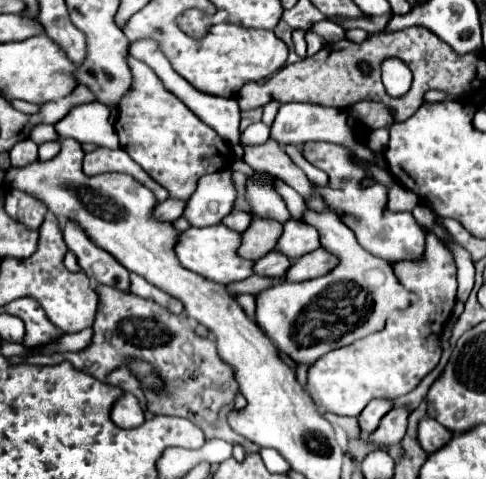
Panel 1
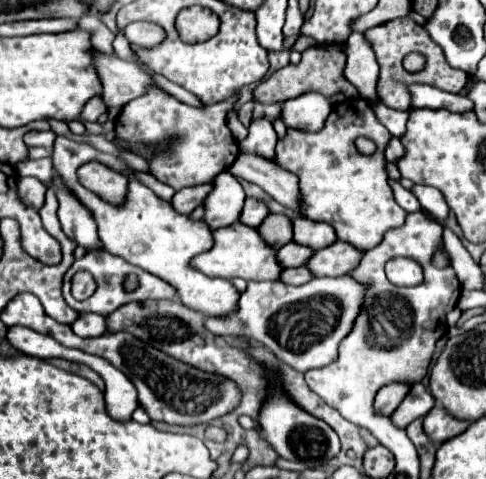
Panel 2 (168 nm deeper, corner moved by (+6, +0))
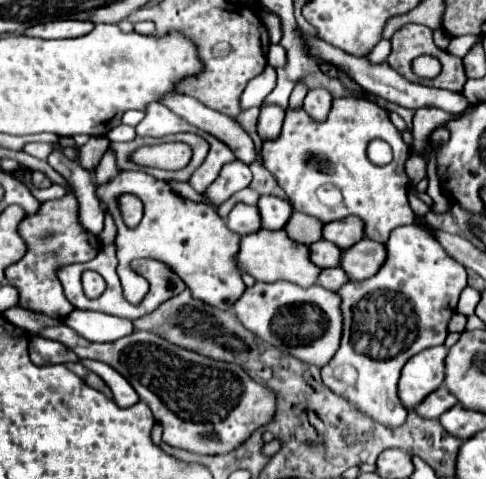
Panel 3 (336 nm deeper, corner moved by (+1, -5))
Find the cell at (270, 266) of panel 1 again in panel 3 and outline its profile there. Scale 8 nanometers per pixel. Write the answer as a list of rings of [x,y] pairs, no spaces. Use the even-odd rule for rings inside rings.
[[[316,241],[312,243],[310,247],[310,261],[320,267],[320,269],[326,269],[326,267],[338,267],[338,259],[342,255],[342,251],[338,247],[334,247],[334,243],[326,243],[326,241]]]

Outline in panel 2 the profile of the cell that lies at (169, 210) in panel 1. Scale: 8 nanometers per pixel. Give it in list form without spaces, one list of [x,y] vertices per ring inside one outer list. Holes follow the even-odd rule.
[[[213,182],[183,188],[183,190],[179,190],[179,192],[173,196],[171,204],[173,204],[173,208],[175,208],[177,212],[189,214],[189,212],[193,212],[199,204],[203,204],[203,200],[205,200],[205,196],[209,194],[209,190],[213,190]]]

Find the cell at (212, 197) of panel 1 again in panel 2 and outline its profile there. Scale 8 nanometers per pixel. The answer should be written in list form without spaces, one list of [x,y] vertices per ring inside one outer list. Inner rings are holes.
[[[221,172],[213,184],[215,188],[205,198],[203,206],[205,206],[205,222],[213,230],[217,230],[223,226],[231,226],[233,222],[239,220],[245,194],[243,194],[243,186],[231,172]]]

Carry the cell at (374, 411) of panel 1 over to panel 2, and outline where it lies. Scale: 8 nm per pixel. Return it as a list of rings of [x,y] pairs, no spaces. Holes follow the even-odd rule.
[[[391,382],[389,386],[383,386],[375,398],[375,410],[381,414],[393,414],[393,410],[397,410],[397,406],[403,402],[409,390],[411,386],[403,382]]]

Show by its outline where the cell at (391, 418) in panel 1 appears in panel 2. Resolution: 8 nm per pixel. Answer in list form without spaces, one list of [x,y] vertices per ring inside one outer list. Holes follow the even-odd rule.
[[[417,382],[417,384],[413,384],[411,392],[401,402],[401,406],[391,414],[391,418],[393,418],[393,422],[397,426],[405,428],[415,418],[423,418],[433,406],[435,406],[435,398],[431,396],[429,388],[425,384],[421,384],[421,382]]]

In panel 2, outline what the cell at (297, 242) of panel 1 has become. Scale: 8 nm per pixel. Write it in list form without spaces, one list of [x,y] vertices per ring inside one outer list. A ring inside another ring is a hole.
[[[295,218],[293,220],[293,232],[295,232],[295,242],[305,244],[313,250],[321,250],[337,240],[337,234],[333,232],[333,226],[325,222],[313,222],[305,218]]]

